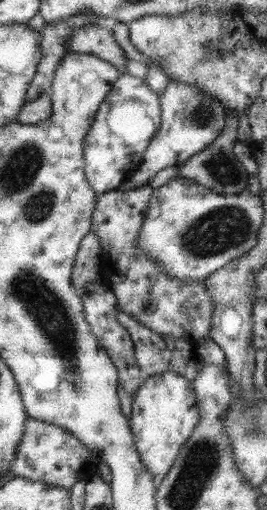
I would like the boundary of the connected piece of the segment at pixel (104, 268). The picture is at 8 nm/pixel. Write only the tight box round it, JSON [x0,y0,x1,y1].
[90,184,214,346]

